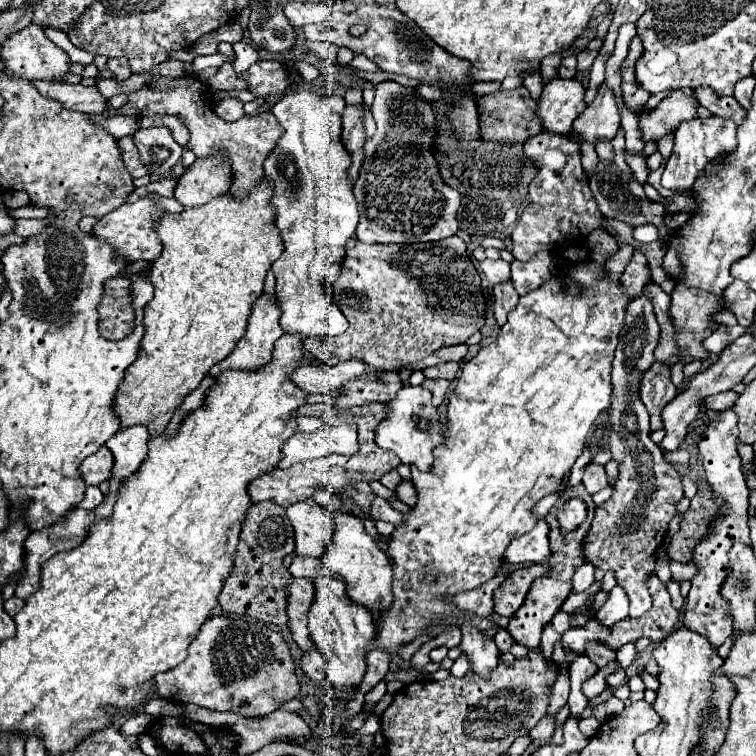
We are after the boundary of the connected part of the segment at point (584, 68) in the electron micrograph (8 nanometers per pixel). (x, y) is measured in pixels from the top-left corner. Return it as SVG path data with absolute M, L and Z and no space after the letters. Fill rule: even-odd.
M584 50L584 52L580 52L578 54L578 64L576 64L576 70L578 70L578 74L582 74L582 72L588 72L590 68L592 68L592 62L594 62L594 58L596 58L596 50Z

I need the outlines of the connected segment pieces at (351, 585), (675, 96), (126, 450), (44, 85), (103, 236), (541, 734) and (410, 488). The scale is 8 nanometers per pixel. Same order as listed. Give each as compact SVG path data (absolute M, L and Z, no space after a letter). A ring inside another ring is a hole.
M330 510L336 522L336 530L324 554L324 564L336 572L348 584L348 596L354 602L364 604L370 612L378 614L392 604L392 566L390 556L378 546L378 540L370 536L362 524L362 520L354 514L342 510Z
M674 90L670 96L658 102L658 106L650 112L640 114L640 132L642 142L658 144L664 136L674 136L676 124L682 124L684 120L692 120L692 116L698 116L698 98L694 94L684 94L682 90Z
M128 426L118 430L106 446L114 454L114 470L112 476L128 478L132 472L140 468L148 454L148 428L144 426Z
M36 80L32 84L42 96L64 104L64 108L68 110L86 114L102 114L106 110L106 100L102 98L96 86L86 88L82 84L50 82L50 80Z
M138 200L134 204L122 204L120 208L112 210L110 214L106 214L94 228L92 228L92 234L102 240L102 242L108 242L114 246L114 250L124 256L128 262L138 262L138 260L146 260L146 262L152 262L160 256L162 252L162 244L156 236L156 232L152 230L152 224L154 220L158 220L160 216L164 214L164 210L160 210L154 202L150 200Z
M544 716L540 720L540 724L536 724L536 728L532 728L530 738L536 742L544 742L554 734L554 716Z
M402 479L401 483L396 487L396 494L409 507L416 503L416 490L411 481Z

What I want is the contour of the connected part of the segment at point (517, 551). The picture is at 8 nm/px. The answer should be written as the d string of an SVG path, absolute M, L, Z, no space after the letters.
M544 518L538 520L532 532L514 538L504 554L508 564L522 564L522 562L542 562L550 554L548 546L548 522Z

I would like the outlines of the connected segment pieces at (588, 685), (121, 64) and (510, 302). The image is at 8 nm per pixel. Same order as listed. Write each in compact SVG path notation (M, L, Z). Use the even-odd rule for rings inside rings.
M612 661L604 668L598 670L598 672L596 672L589 680L585 681L582 686L582 691L586 698L590 700L590 698L601 694L607 686L605 683L607 676L620 668L619 662Z
M126 57L108 58L106 70L112 72L112 80L116 80L116 82L124 82L124 80L128 80L132 76Z
M506 280L506 284L496 284L494 286L494 316L498 324L502 326L506 322L506 316L514 306L518 304L518 292L514 290L512 280Z

